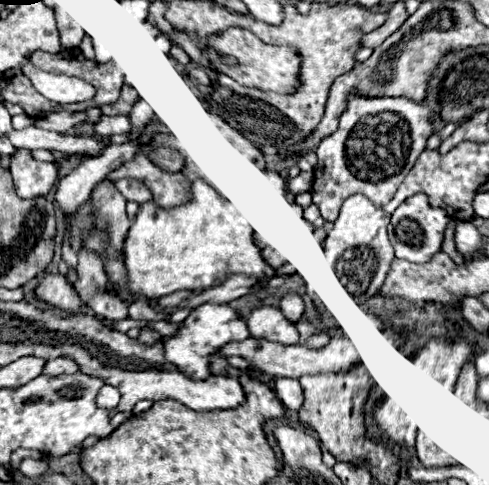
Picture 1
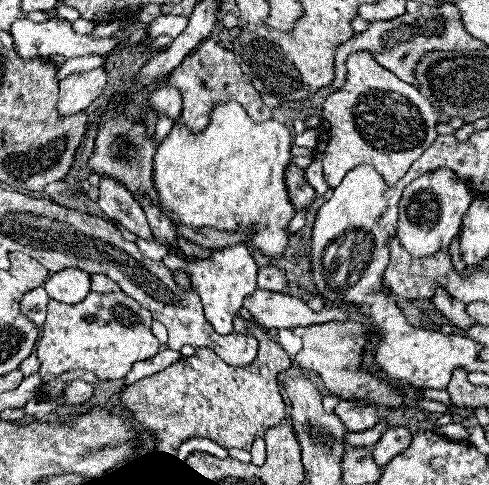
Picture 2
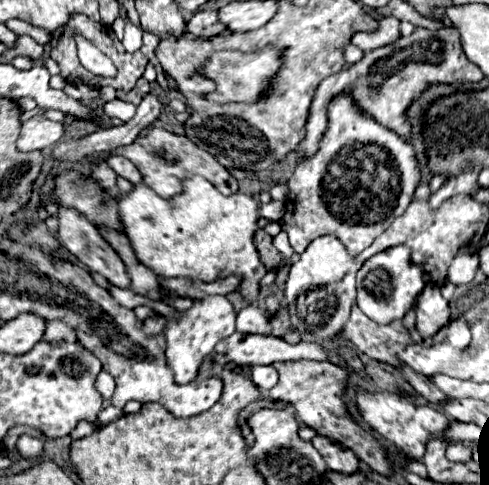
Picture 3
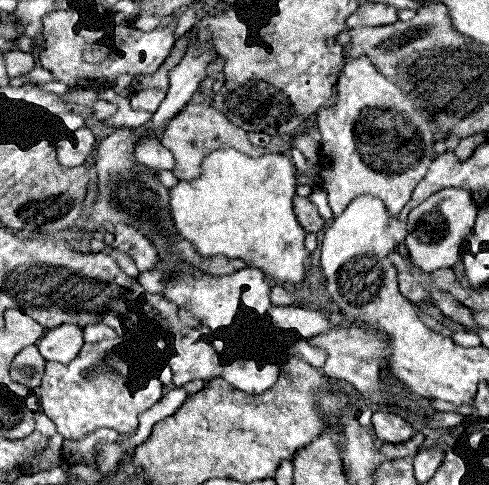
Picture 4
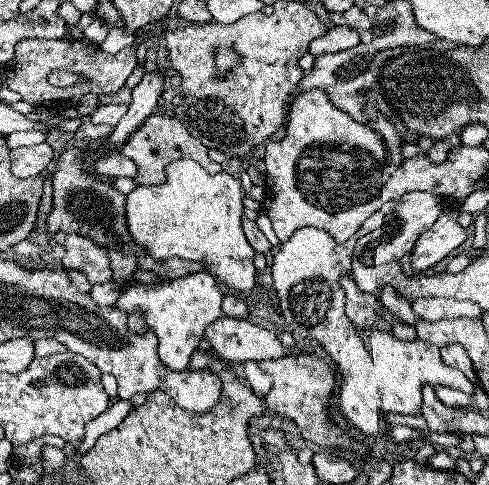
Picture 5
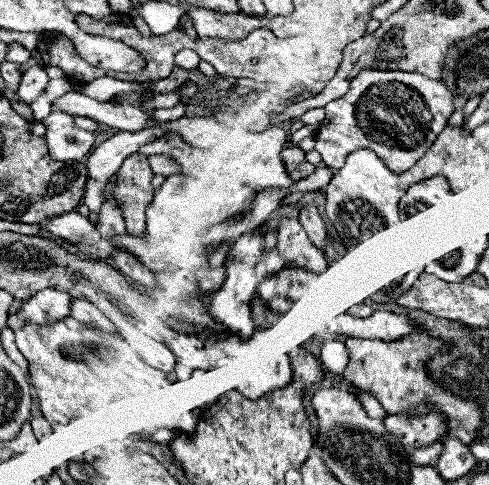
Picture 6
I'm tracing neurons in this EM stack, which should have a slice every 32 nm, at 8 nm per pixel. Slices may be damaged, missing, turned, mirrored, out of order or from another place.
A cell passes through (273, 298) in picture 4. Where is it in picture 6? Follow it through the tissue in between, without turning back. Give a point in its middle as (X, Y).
(296, 244)

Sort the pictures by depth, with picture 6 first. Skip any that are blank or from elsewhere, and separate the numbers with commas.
6, 1, 3, 2, 5, 4

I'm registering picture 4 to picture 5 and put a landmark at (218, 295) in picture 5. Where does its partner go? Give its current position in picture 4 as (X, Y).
(267, 288)

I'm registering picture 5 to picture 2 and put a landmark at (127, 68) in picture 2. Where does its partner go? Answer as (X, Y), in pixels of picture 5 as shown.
(72, 147)

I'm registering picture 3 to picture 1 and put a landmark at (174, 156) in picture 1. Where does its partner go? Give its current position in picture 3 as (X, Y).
(172, 154)

